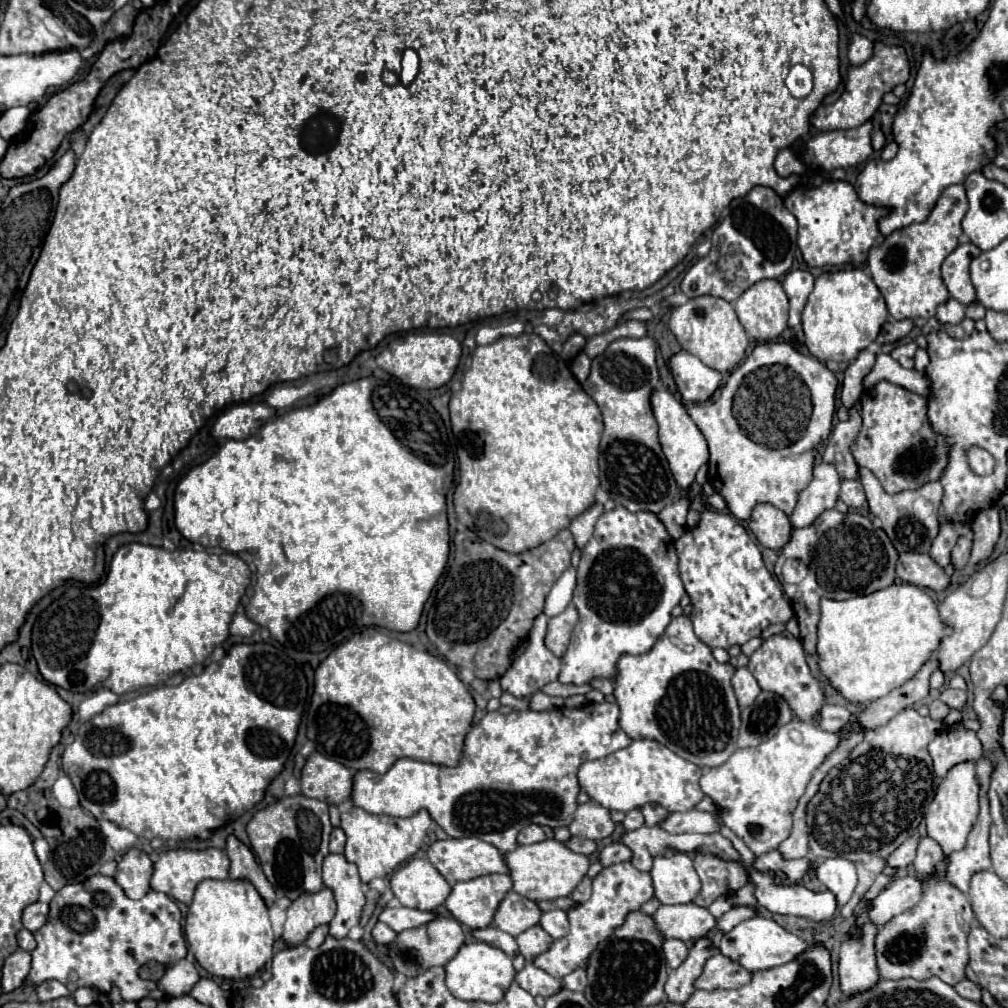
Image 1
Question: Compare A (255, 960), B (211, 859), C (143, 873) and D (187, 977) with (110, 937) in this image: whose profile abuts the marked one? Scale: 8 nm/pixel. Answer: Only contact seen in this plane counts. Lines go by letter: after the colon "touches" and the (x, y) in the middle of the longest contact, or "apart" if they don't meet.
A: touches (183, 933)
B: touches (167, 896)
C: touches (126, 894)
D: touches (176, 962)

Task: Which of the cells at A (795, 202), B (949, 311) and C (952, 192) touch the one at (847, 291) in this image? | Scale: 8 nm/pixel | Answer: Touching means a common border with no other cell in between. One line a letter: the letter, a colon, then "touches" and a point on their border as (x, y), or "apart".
A: touches (843, 266)
B: apart
C: touches (882, 297)

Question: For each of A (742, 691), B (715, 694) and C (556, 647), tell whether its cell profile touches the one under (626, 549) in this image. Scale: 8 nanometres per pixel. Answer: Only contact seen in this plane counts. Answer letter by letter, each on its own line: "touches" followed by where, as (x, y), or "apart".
A: apart
B: touches (640, 654)
C: touches (578, 616)

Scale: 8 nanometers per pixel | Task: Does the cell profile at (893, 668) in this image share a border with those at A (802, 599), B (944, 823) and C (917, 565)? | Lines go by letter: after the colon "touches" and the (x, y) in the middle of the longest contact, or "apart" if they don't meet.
A: touches (842, 600)
B: apart
C: touches (916, 585)

